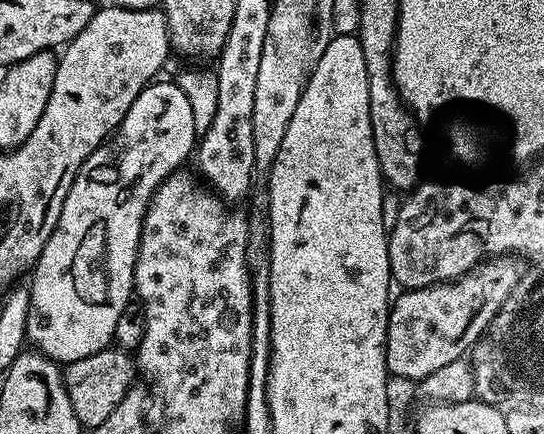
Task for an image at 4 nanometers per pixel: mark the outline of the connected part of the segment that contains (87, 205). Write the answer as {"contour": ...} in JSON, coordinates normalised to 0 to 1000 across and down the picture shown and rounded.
{"contour":[[[298,184],[268,194],[200,323],[154,366],[151,389],[125,440],[125,459],[118,459],[110,505],[88,560],[81,560],[70,604],[59,613],[63,641],[51,647],[55,696],[48,783],[68,811],[97,832],[119,836],[154,827],[162,818],[176,818],[176,809],[197,802],[208,788],[213,744],[243,694],[246,608],[272,468],[287,431],[301,422],[309,403],[329,396],[340,382],[335,378],[342,359],[358,350],[353,237],[346,237],[346,219],[338,219],[318,184]]]}

